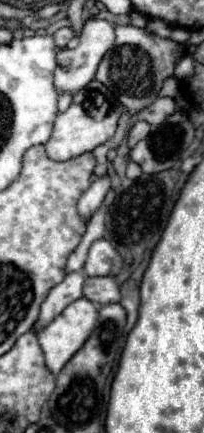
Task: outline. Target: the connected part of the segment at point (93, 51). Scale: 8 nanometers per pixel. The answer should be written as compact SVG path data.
M89 18L83 24L83 32L79 38L79 46L77 48L63 48L57 52L57 70L55 70L55 88L59 94L75 94L79 90L83 90L97 72L97 66L101 62L101 58L105 56L105 52L115 44L115 32L113 26L107 20L101 18Z

